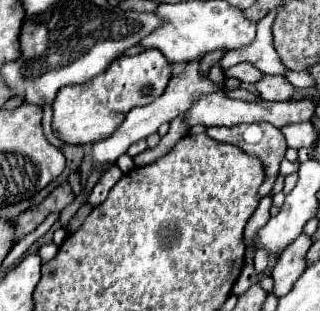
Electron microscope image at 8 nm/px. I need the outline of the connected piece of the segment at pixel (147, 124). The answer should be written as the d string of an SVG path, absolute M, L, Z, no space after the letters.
M199 63L187 65L183 73L179 73L177 77L173 77L173 79L169 81L165 93L163 93L159 99L155 99L151 105L143 105L143 107L131 109L131 111L127 113L125 121L117 127L117 131L115 131L113 135L109 135L107 139L99 139L99 141L93 143L93 147L91 147L91 159L93 159L93 163L99 165L99 167L103 167L103 165L113 165L133 143L137 143L137 141L149 137L151 133L157 133L157 129L159 129L161 123L169 123L169 121L173 121L175 117L179 117L179 115L191 105L191 99L193 99L197 93L213 93L213 91L217 91L217 89L219 89L219 87L215 87L209 79L205 79L205 77L199 75Z

